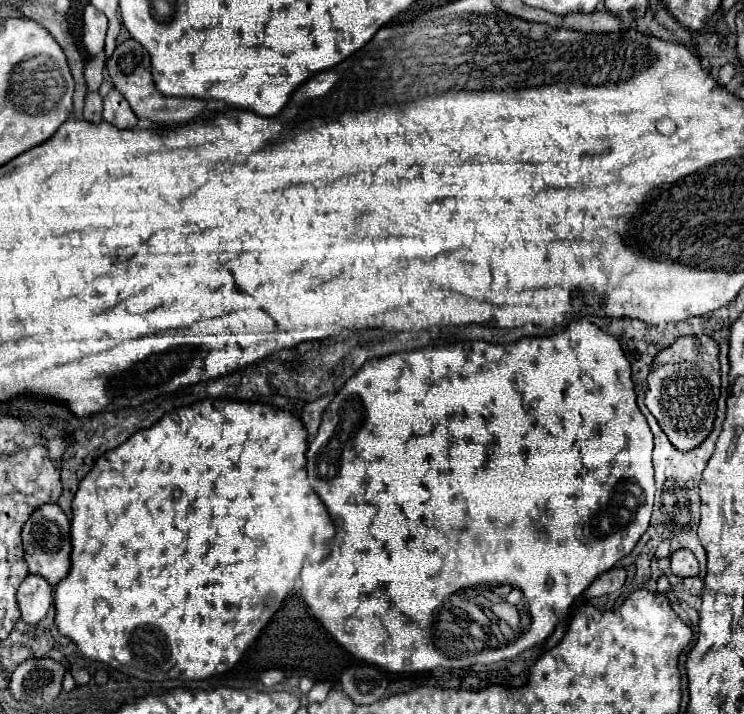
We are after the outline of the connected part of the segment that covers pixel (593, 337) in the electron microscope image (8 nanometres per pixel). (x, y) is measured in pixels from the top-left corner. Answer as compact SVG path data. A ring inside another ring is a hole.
M573 319L561 333L521 339L511 345L475 341L371 359L329 403L317 437L307 451L307 479L327 505L337 533L331 553L321 563L305 565L301 569L301 595L323 627L353 657L385 671L415 673L431 671L435 667L453 669L517 657L523 649L545 641L575 597L579 597L599 573L627 557L647 531L655 495L651 453L653 435L635 403L629 361L617 339L587 319ZM505 601L521 607L517 609L519 629L489 619L487 609Z

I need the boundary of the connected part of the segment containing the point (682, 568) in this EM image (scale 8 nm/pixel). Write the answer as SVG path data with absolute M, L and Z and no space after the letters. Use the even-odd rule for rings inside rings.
M679 549L671 555L671 571L679 577L695 577L699 575L699 563L691 551Z

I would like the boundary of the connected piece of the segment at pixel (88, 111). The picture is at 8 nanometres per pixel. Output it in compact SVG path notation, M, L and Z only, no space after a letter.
M87 93L85 97L85 109L83 109L83 117L91 123L101 123L103 117L103 101L101 101L101 95L99 93Z

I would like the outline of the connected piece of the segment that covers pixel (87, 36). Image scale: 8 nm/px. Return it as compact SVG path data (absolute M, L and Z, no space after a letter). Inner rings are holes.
M93 5L85 7L83 13L83 43L89 55L97 55L105 47L105 33L107 33L107 17L97 11Z

